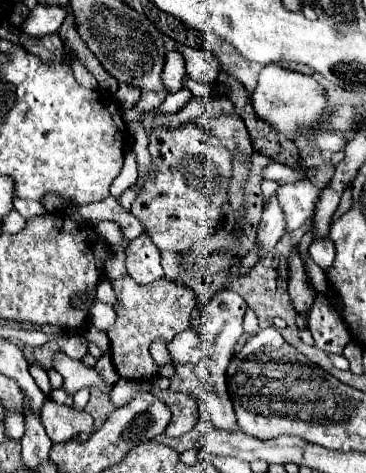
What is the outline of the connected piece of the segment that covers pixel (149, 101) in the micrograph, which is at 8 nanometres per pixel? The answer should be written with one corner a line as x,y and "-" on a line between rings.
144,92
142,98
138,100
136,108
142,110
142,112
150,112
150,110
154,110
154,106
160,106
162,100
164,100
162,94
156,94
156,92

